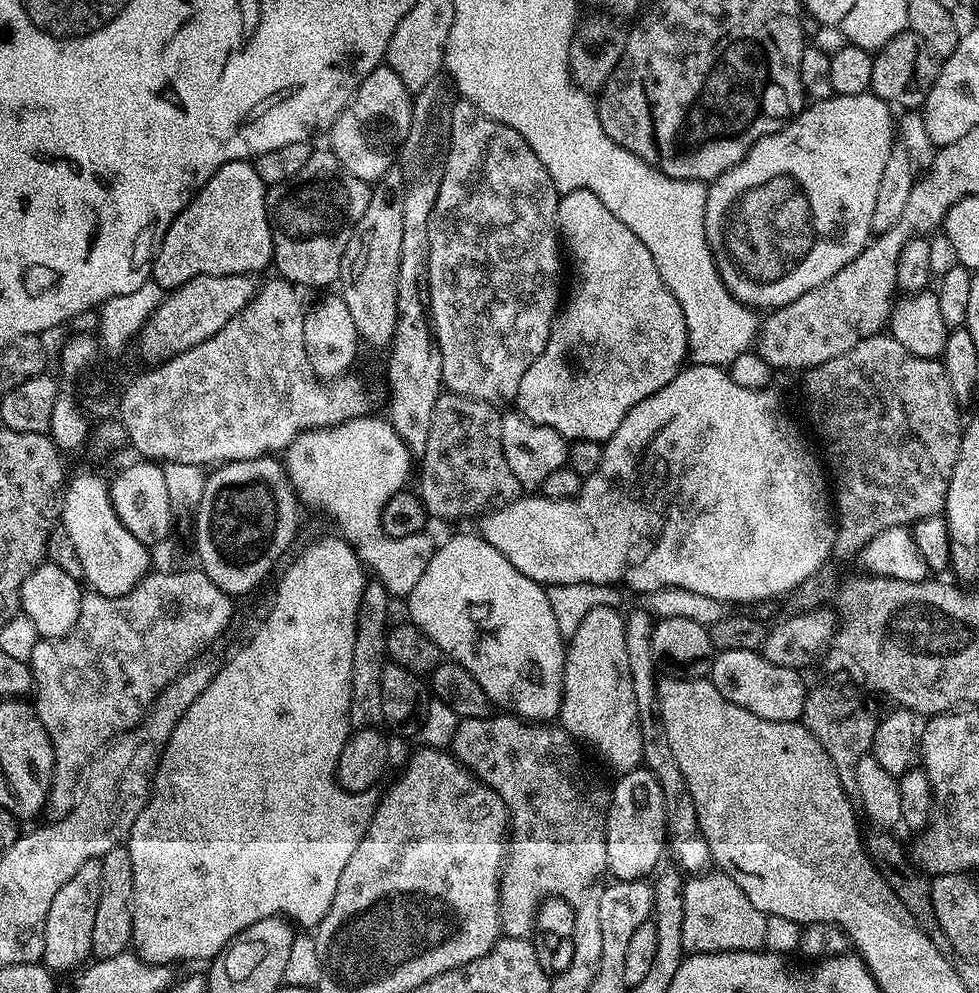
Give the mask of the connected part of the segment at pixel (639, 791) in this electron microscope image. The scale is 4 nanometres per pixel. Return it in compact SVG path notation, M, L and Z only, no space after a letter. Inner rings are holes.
M643 766L623 773L617 780L620 781L611 789L612 803L608 810L607 871L613 872L616 880L643 880L661 867L660 855L666 852L662 786L658 786L658 778Z

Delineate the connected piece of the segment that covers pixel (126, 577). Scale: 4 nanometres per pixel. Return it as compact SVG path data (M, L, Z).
M80 472L73 480L71 477L67 481L62 496L62 526L74 542L74 550L78 550L84 580L91 591L118 598L122 594L130 594L130 590L134 590L134 586L148 575L149 545L138 542L138 538L122 526L112 505L109 481L103 480L98 473Z

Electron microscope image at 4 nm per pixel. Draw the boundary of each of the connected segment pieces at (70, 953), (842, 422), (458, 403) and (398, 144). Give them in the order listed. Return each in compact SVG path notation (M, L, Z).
M102 860L85 862L78 874L74 874L74 878L70 878L70 882L66 882L62 890L58 890L54 903L50 906L50 914L46 914L42 963L49 972L59 974L68 972L71 968L79 969L92 956L94 914L98 910L98 894L102 894Z
M890 334L871 336L858 346L846 350L846 354L838 354L838 358L830 358L830 362L822 362L816 368L807 369L804 376L804 400L808 403L808 416L812 419L812 428L820 435L820 444L828 455L827 467L830 476L836 479L834 484L834 512L836 525L835 555L852 556L860 554L864 547L871 542L876 535L884 530L900 525L912 526L917 521L928 516L939 516L943 513L946 502L946 490L950 486L950 478L954 474L954 462L958 462L958 450L960 449L960 433L962 431L962 419L960 420L961 405L958 403L954 390L950 390L950 378L946 378L946 370L940 360L930 358L918 358L902 346Z
M441 394L438 402L434 402L434 414L430 418L430 438L426 438L426 450L418 460L418 495L433 521L464 520L467 516L479 518L511 503L521 495L518 478L514 478L514 470L510 470L506 454L502 454L500 417L501 413L493 405L484 400L471 400L469 396Z
M381 66L362 78L352 101L340 111L330 129L330 150L354 178L365 182L381 180L397 163L406 134L410 134L413 99L413 93L390 67Z

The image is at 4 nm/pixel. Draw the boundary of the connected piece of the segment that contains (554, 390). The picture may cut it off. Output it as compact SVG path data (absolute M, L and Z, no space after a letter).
M585 188L563 193L560 196L560 205L556 215L556 227L562 237L567 259L568 256L572 259L572 293L569 296L567 293L562 307L557 311L556 319L552 322L550 338L544 347L544 353L534 361L530 370L526 370L526 374L522 374L522 382L518 382L518 394L514 401L514 408L530 422L554 430L569 442L578 440L603 442L612 437L614 430L618 430L622 418L626 418L626 414L631 408L638 406L638 402L650 398L650 394L662 390L662 386L666 386L666 382L670 382L680 372L680 369L685 367L688 356L686 318L682 314L682 306L678 306L678 298L674 298L674 294L670 294L666 282L662 282L662 278L658 274L658 266L654 262L650 250L646 250L646 246L638 238L638 234L634 234L634 230L630 230L625 224L618 222L618 218L614 218L614 214L610 214L610 210L606 210L606 206L602 206L598 194Z

